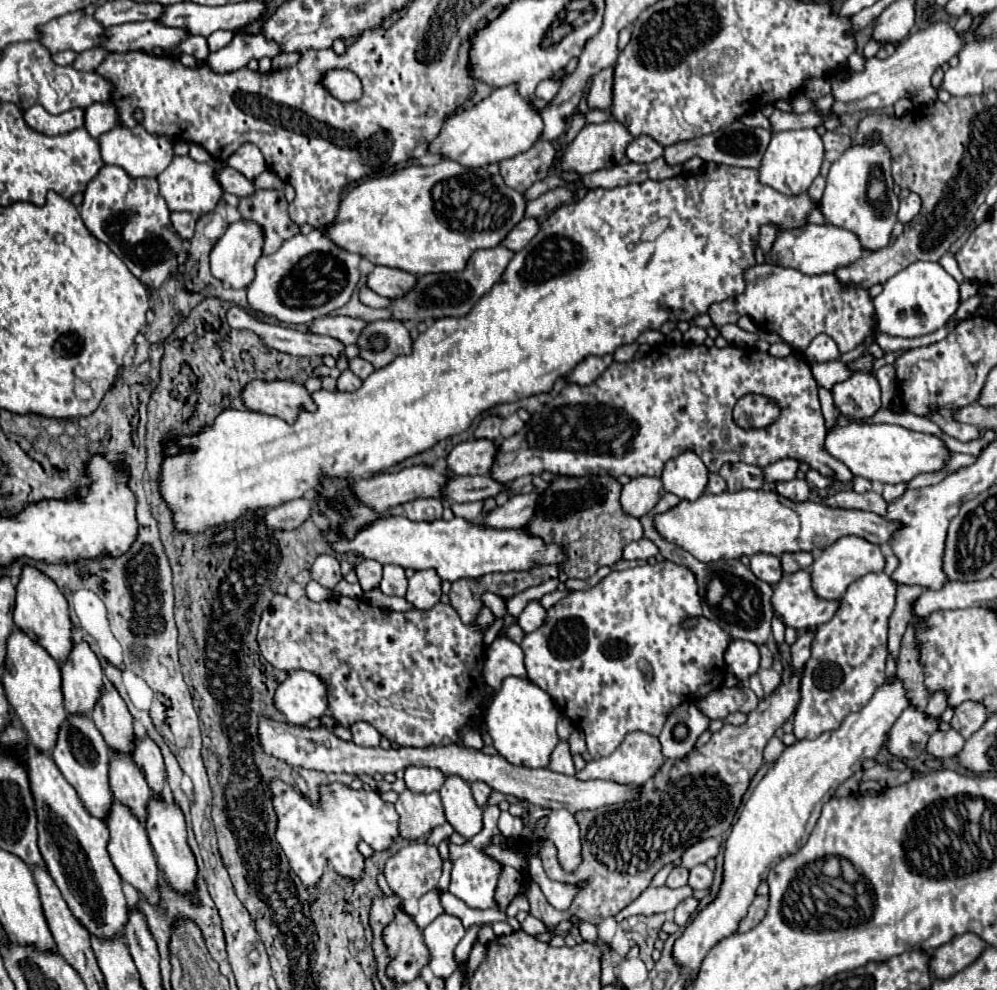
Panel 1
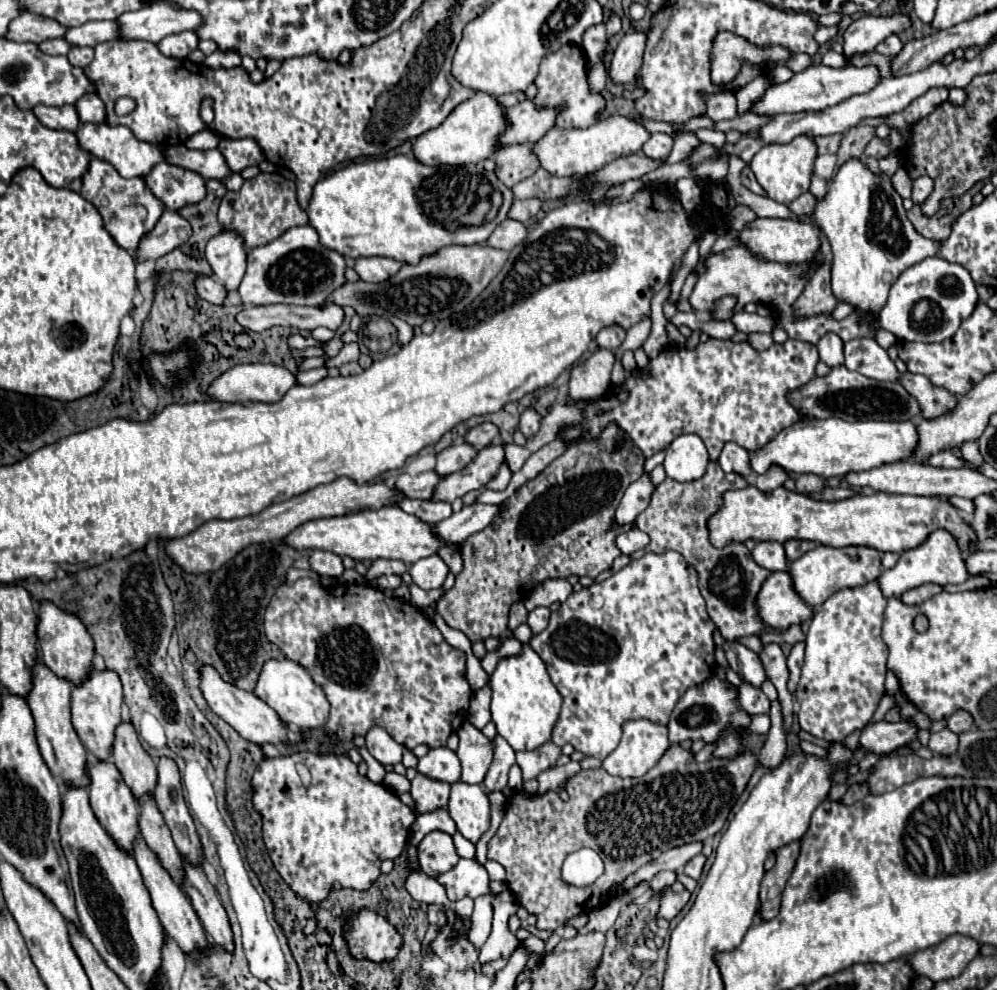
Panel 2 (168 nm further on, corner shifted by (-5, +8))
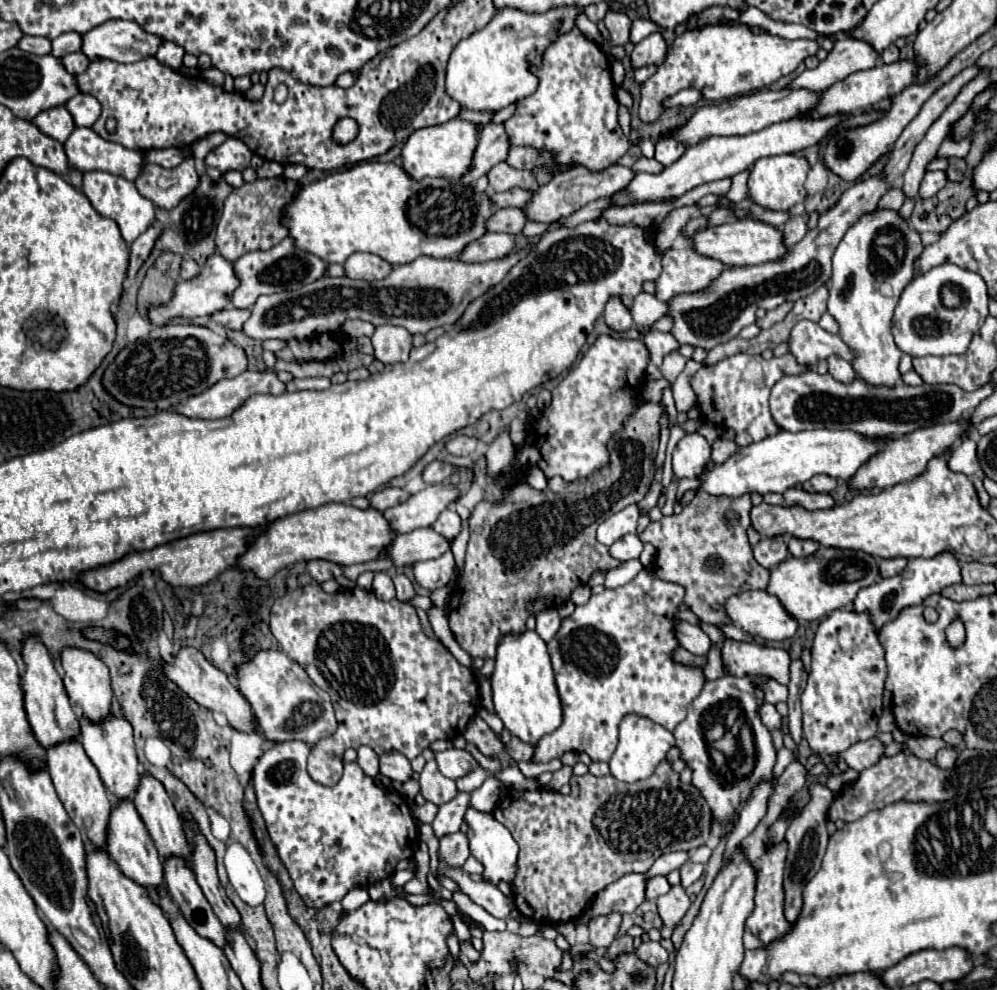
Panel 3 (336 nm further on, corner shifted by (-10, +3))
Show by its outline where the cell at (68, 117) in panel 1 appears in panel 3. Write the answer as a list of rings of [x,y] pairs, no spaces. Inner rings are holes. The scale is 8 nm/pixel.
[[[55,106],[49,110],[39,112],[33,120],[31,120],[43,134],[51,136],[57,142],[65,142],[69,138],[69,134],[75,130],[73,118],[71,114],[63,108],[63,106]]]

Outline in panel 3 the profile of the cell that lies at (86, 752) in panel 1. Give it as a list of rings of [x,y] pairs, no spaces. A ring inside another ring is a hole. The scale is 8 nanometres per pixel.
[[[129,800],[117,802],[117,806],[111,812],[109,834],[107,834],[107,850],[111,854],[111,860],[117,862],[119,870],[127,878],[131,878],[139,886],[143,886],[151,896],[153,894],[157,896],[159,886],[165,884],[165,880],[163,880],[163,862],[159,860],[159,854],[155,850],[155,844],[151,842],[151,836],[147,834],[147,828],[145,828],[143,820],[139,818],[133,802],[129,802]]]

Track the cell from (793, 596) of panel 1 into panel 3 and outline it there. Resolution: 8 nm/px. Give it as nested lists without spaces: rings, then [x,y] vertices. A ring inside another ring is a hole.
[[[753,590],[727,598],[731,624],[761,640],[785,640],[797,630],[797,622],[785,612],[781,602],[765,590]]]

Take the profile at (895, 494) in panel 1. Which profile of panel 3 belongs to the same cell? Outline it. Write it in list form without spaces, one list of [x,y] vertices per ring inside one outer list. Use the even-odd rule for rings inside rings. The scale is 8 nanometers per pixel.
[[[971,438],[957,444],[957,448],[951,452],[949,468],[971,478],[975,472],[979,472],[979,462],[975,456],[975,450],[977,450],[977,442]]]

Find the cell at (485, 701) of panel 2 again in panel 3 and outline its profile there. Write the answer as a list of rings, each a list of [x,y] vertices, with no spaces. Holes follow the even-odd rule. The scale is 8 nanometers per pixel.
[[[489,774],[489,778],[471,794],[471,808],[479,810],[479,812],[493,812],[499,796],[503,792],[503,784],[495,778],[495,774]]]

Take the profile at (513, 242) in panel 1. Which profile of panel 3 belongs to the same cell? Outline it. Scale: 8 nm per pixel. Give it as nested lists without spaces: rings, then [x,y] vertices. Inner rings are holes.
[[[487,232],[483,238],[479,238],[479,242],[471,242],[471,246],[467,246],[459,258],[463,258],[463,262],[489,262],[495,258],[505,258],[513,250],[513,242],[515,238],[511,234]]]

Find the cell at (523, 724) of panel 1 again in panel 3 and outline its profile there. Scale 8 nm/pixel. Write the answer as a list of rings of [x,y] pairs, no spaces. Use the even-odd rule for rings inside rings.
[[[535,630],[501,636],[495,656],[495,670],[491,674],[491,688],[497,716],[503,720],[505,728],[523,742],[535,744],[541,736],[561,726],[563,708],[559,702],[547,644]]]

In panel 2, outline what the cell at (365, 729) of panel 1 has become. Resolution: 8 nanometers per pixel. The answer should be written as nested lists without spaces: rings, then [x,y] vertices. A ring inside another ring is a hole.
[[[374,725],[368,733],[366,733],[366,749],[372,753],[372,757],[376,757],[382,765],[396,765],[402,761],[402,751],[404,747],[398,745],[388,733],[386,729],[382,729],[380,725]]]

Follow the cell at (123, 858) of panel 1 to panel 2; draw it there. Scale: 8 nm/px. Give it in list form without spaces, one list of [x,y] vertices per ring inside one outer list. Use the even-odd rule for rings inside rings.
[[[138,837],[138,841],[134,841],[134,859],[140,867],[140,875],[144,879],[144,885],[150,893],[152,905],[158,913],[158,919],[160,919],[164,931],[168,935],[172,935],[174,941],[180,945],[180,949],[186,953],[208,947],[208,935],[206,935],[202,923],[198,921],[194,909],[190,905],[190,899],[184,895],[180,885],[170,877],[170,873],[166,873],[166,869],[162,869],[162,865],[158,865],[158,857],[154,857],[154,853],[150,853],[150,849],[146,849],[146,841],[142,841],[142,837]]]

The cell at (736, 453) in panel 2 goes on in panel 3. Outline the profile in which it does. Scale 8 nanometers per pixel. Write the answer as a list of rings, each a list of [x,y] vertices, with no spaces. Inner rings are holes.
[[[715,438],[711,448],[713,448],[711,450],[711,460],[719,464],[719,462],[725,462],[731,454],[735,454],[737,444],[733,440],[729,440],[729,438]]]

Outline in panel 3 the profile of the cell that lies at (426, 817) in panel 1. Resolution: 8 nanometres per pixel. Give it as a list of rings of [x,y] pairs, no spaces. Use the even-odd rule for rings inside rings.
[[[435,758],[427,760],[423,772],[421,772],[421,778],[419,778],[419,784],[421,784],[421,794],[427,802],[433,802],[437,806],[449,802],[455,794],[457,794],[457,786],[451,778],[445,778],[443,774],[439,774],[439,768],[435,766]]]

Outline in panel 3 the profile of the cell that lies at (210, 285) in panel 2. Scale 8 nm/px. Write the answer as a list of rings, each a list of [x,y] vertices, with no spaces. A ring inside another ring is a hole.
[[[185,256],[185,258],[183,258],[183,262],[181,262],[181,272],[179,272],[179,274],[181,274],[181,278],[183,278],[183,280],[189,280],[189,278],[197,276],[197,274],[199,274],[199,270],[201,270],[201,268],[197,266],[197,262],[195,262],[193,258],[187,258],[187,256]]]

